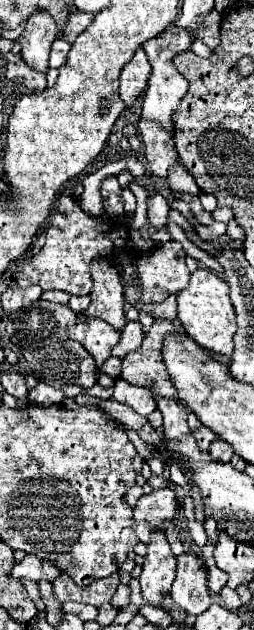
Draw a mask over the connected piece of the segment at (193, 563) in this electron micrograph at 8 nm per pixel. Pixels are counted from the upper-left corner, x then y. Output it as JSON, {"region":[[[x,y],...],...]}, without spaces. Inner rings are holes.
{"region":[[[185,550],[181,556],[185,556],[185,558],[177,558],[177,578],[175,578],[175,582],[173,582],[173,586],[171,586],[171,598],[173,598],[173,602],[175,604],[179,604],[187,614],[203,614],[209,606],[211,606],[211,592],[209,592],[209,588],[207,588],[207,578],[209,578],[209,574],[207,574],[207,570],[205,570],[205,566],[203,566],[203,560],[201,560],[201,556],[197,554],[197,552],[193,552],[193,550]]]}

